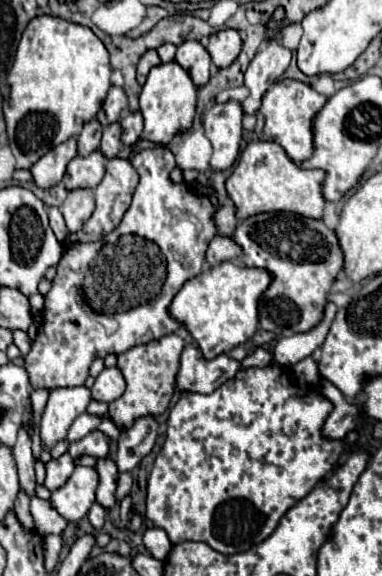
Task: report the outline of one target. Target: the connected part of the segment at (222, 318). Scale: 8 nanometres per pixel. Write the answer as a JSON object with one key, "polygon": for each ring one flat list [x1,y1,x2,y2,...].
{"polygon":[[225,260,183,284,171,302,171,316,191,332,203,356,211,360,219,354,231,352,239,344,245,344,257,332,259,300,271,280,273,276,265,268,239,268,237,264]]}

